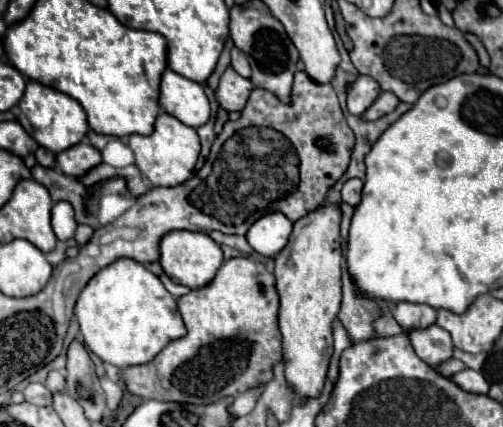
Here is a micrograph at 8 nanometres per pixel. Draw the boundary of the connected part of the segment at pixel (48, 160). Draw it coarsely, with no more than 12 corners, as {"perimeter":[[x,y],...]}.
{"perimeter":[[46,148],[34,152],[40,166],[52,168],[56,164],[54,154]]}

